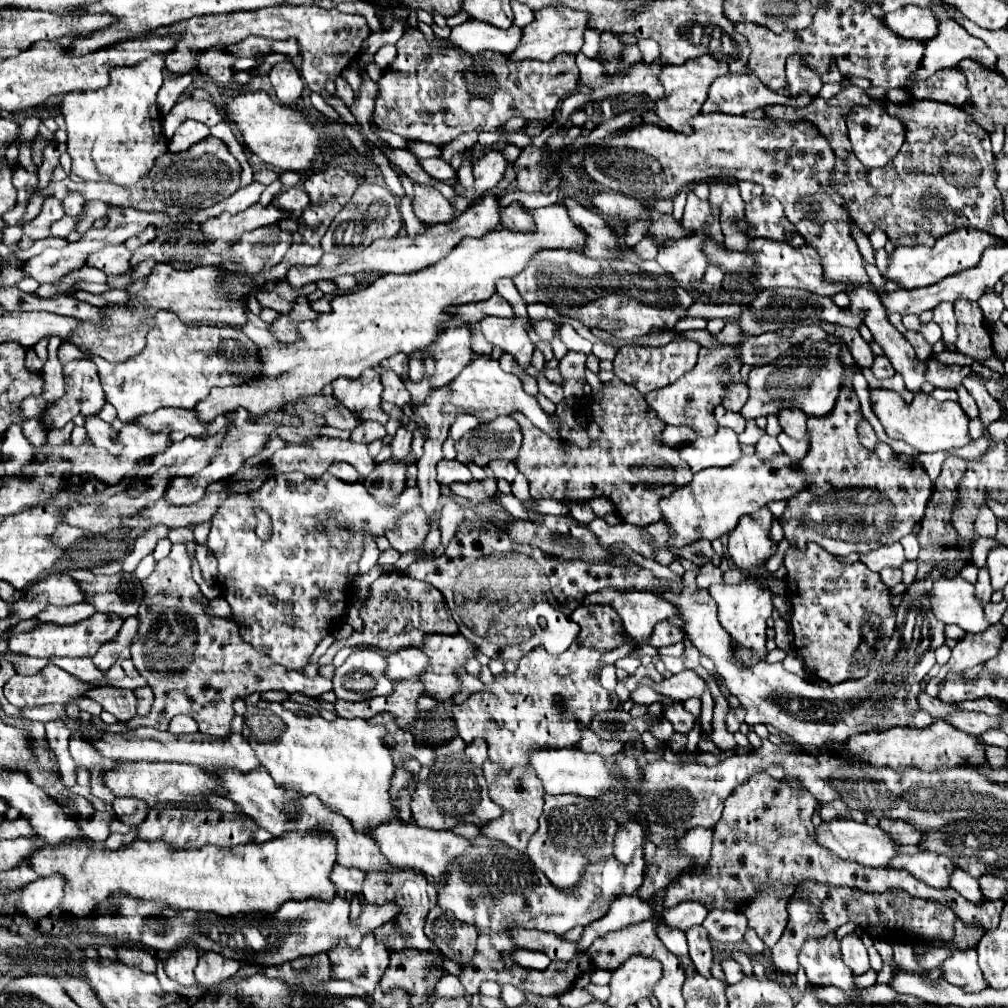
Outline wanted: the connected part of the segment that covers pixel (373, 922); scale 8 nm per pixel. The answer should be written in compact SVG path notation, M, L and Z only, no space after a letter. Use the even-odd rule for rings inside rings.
M336 895L335 900L331 902L315 899L307 899L303 902L291 900L291 902L285 902L281 906L281 910L277 910L277 914L275 914L275 926L281 930L279 946L275 950L257 954L257 960L261 960L261 964L265 964L265 966L279 966L279 964L291 962L299 956L313 956L313 954L327 952L339 940L347 940L351 946L357 946L365 934L391 922L399 914L401 914L401 906L395 902L387 902L383 906L361 904L359 918L355 922L351 922L351 902L343 900L341 896ZM281 922L289 922L289 926L283 926Z

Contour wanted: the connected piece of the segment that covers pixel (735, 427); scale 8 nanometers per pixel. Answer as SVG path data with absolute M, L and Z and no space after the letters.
M717 406L715 410L715 420L719 426L723 428L731 428L733 432L741 434L745 430L745 418L739 414L739 412L733 412L733 410L727 410L725 406Z

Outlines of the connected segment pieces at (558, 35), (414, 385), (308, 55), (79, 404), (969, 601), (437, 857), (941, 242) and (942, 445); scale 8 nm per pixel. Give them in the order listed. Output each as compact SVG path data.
M545 6L541 10L533 12L535 18L531 24L523 28L523 38L519 46L509 54L513 60L539 60L539 62L551 62L557 54L577 54L583 46L583 30L587 28L587 14L581 10L571 10L567 6Z
M449 326L421 352L423 358L431 356L435 360L435 374L425 374L421 382L411 382L409 378L405 380L405 386L415 402L423 402L425 394L429 394L431 388L449 384L471 362L471 334L473 330L469 330L469 326Z
M315 4L311 6L271 6L261 10L249 10L249 12L233 12L233 14L211 14L195 16L183 20L168 27L161 27L154 31L154 35L179 33L181 40L173 46L173 52L189 50L189 52L201 52L217 46L229 46L235 42L245 40L247 36L263 36L271 40L287 40L295 38L299 42L299 52L303 56L301 62L301 74L309 86L311 92L323 92L327 80L335 80L347 66L357 58L357 52L361 50L363 40L371 34L367 20L363 16L355 14L343 14L335 8L323 10Z
M75 360L63 366L65 394L59 402L49 404L43 410L41 424L49 430L63 428L75 416L95 416L105 404L103 388L97 376L97 366L87 360Z
M939 578L925 594L931 600L931 612L937 620L977 634L987 630L987 622L983 616L983 604L975 598L973 592L973 584L963 578Z
M397 820L385 822L377 828L373 828L371 836L391 866L421 870L423 874L429 874L435 880L439 876L443 878L451 870L453 858L461 856L463 850L471 846L469 840L463 836L455 836L451 832L437 832L437 830L429 830L429 828L419 828L413 820L407 824L397 822Z
M965 228L953 230L945 236L941 236L933 248L929 248L929 246L895 248L893 254L889 256L889 268L887 268L883 278L885 280L895 280L901 288L931 286L931 284L943 280L945 276L951 276L951 274L957 274L961 270L977 266L983 250L989 248L989 246L995 246L995 244L1003 244L1003 242L997 240L991 234L981 232L981 230L965 230Z
M869 388L873 414L883 424L885 432L893 440L903 440L915 446L919 452L937 452L949 448L961 448L969 444L969 418L957 402L937 402L929 394L915 394L913 402L907 404L897 392L883 388Z

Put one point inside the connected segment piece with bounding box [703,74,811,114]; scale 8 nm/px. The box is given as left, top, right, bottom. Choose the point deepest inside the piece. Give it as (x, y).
(733, 93)

